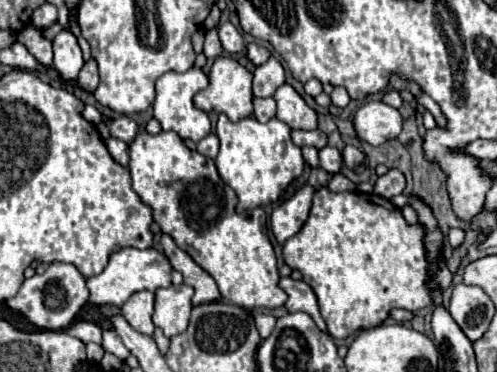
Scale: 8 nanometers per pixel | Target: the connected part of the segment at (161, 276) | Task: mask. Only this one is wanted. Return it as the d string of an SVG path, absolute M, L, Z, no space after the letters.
M122 248L110 256L110 262L102 270L102 274L86 280L86 286L90 290L90 302L98 306L104 306L104 304L122 306L134 292L140 292L140 290L154 292L158 288L168 288L170 284L172 284L172 266L168 258L154 248L146 248L146 250Z

